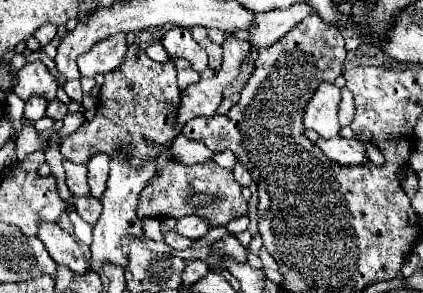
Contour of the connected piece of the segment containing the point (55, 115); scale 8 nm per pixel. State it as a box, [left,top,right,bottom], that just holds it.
[46,99,68,121]

